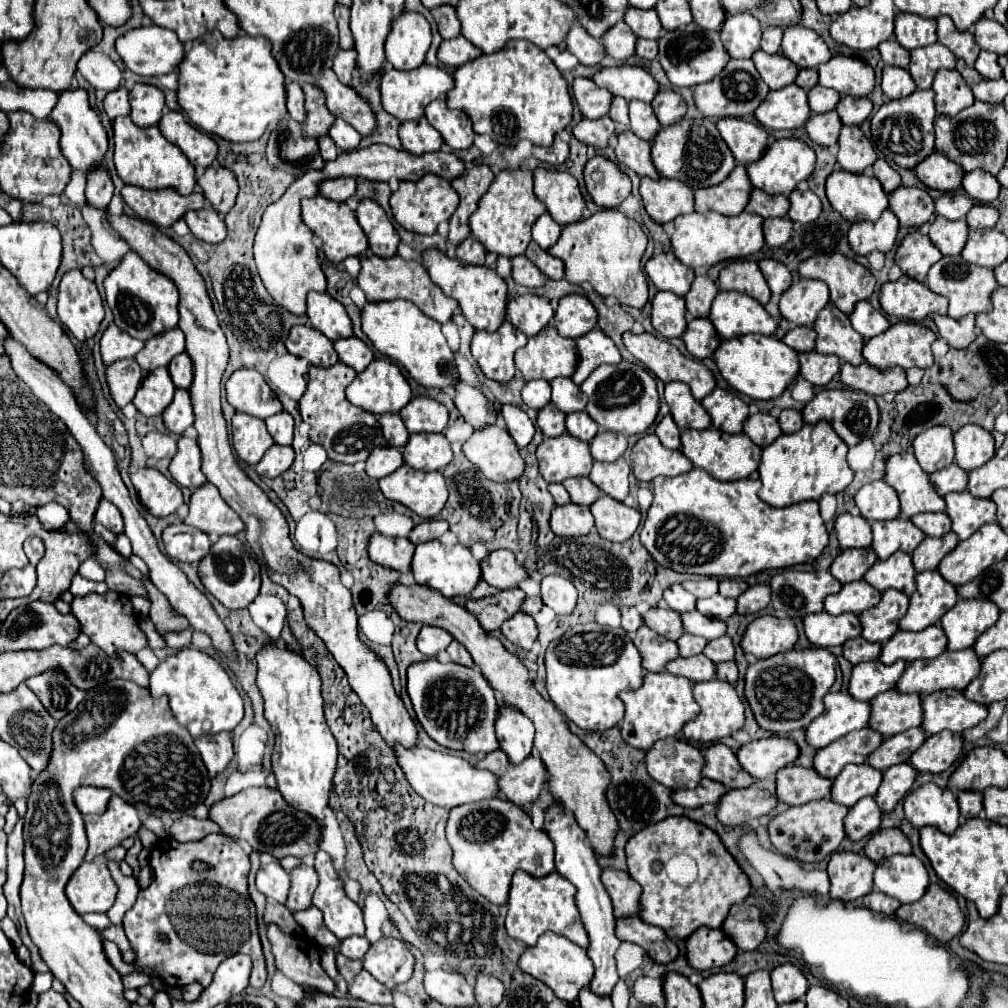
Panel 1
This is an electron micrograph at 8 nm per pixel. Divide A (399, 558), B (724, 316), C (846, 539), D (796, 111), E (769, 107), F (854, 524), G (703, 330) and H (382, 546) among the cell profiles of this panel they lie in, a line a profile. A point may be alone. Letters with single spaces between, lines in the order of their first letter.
A H
B
C F
D E
G

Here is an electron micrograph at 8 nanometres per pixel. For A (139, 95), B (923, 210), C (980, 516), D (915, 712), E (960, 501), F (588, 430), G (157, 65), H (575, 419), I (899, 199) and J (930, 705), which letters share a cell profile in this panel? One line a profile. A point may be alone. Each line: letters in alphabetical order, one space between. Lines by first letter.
A
B I
C E
D
F H
G
J

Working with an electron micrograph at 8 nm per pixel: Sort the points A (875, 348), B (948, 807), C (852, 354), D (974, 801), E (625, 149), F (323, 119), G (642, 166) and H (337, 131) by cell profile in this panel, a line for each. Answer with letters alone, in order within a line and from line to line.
A
B
C
D
E G
F
H

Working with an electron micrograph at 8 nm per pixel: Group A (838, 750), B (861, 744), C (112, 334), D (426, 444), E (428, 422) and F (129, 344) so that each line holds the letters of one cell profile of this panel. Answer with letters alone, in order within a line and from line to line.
A B
C F
D
E

